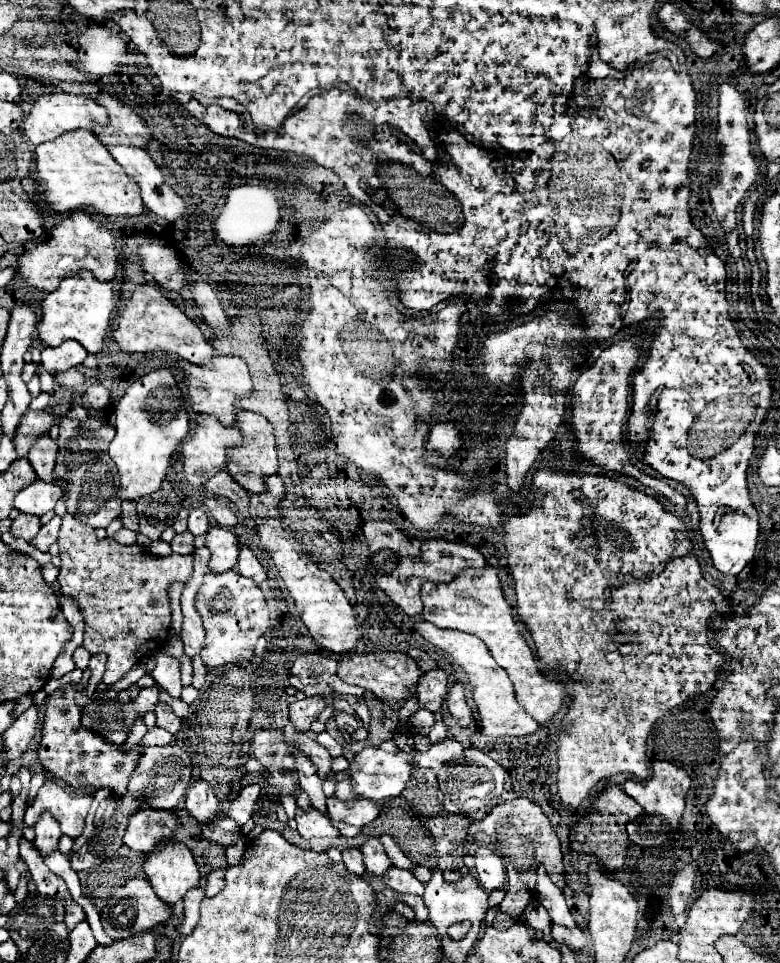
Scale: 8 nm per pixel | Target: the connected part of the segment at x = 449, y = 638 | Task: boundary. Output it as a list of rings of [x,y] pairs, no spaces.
[[[425,620],[415,622],[415,630],[427,642],[451,654],[451,658],[457,660],[457,664],[467,672],[471,694],[479,712],[479,726],[487,736],[525,736],[539,728],[535,720],[529,720],[529,716],[521,712],[521,706],[517,704],[517,700],[513,700],[513,686],[509,684],[509,678],[505,676],[505,672],[497,668],[497,662],[493,660],[493,656],[489,656],[489,650],[485,648],[483,640],[477,640],[477,636],[471,636],[465,632],[437,628],[435,624],[429,624]]]

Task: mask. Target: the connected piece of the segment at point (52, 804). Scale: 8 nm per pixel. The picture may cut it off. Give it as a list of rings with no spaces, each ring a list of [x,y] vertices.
[[[43,786],[33,804],[25,812],[25,824],[35,826],[41,814],[49,812],[61,826],[63,834],[79,838],[85,830],[85,818],[91,808],[93,794],[89,792],[69,792],[63,786]]]

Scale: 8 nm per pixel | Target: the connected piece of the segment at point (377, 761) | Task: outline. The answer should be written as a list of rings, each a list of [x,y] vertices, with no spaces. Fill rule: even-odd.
[[[375,746],[363,748],[361,752],[355,754],[355,766],[349,766],[349,776],[353,780],[355,794],[367,800],[375,800],[375,802],[399,796],[413,770],[411,758],[413,758],[413,752],[385,752]]]

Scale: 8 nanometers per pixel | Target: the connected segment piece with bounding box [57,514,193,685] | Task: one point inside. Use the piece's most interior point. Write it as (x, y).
(122, 590)

